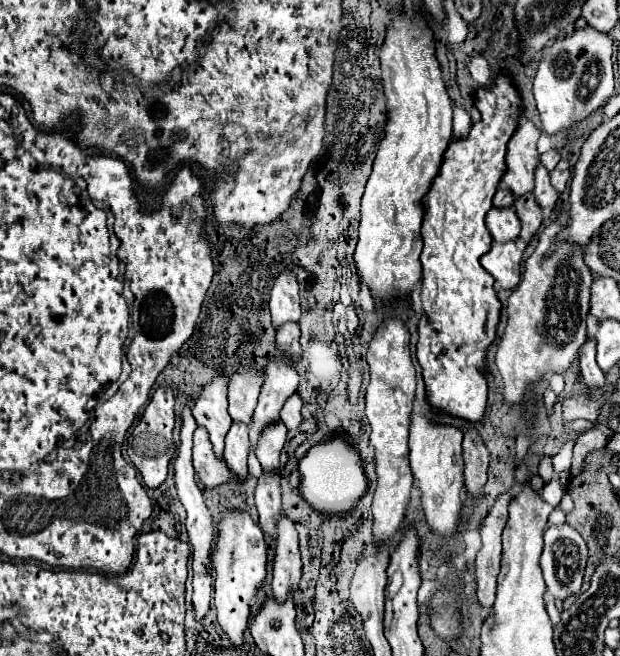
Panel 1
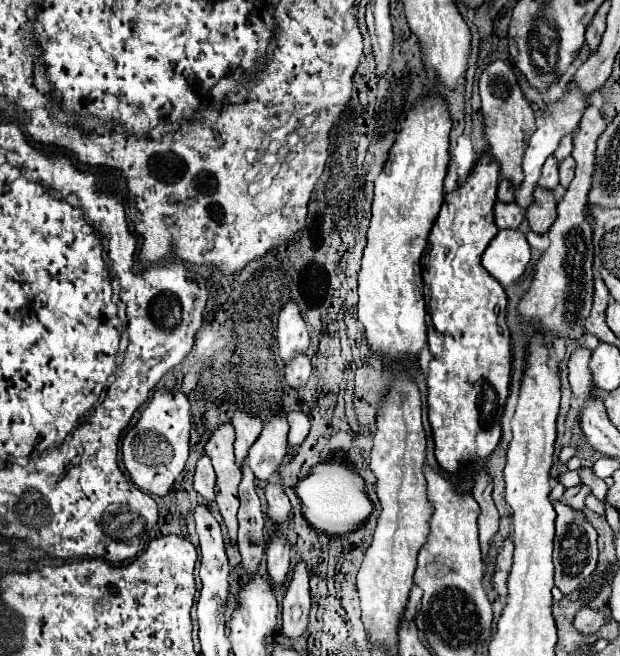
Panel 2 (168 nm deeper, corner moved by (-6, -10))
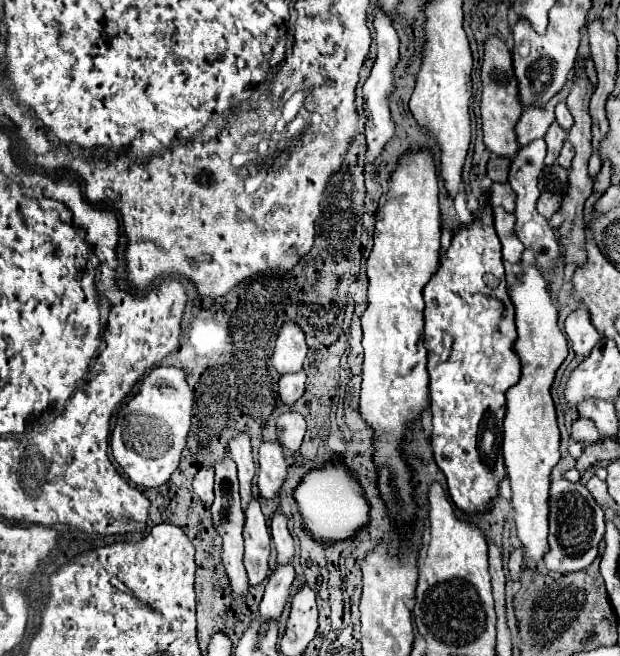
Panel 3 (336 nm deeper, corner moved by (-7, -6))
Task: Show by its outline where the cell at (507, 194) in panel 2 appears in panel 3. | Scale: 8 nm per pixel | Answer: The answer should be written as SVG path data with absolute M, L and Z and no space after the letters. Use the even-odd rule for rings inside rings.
M494 157L488 161L488 177L496 183L506 183L508 181L508 173L510 173L510 159L500 159Z

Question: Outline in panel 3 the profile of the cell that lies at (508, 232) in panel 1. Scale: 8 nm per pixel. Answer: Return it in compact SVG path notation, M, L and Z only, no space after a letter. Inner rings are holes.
M492 183L488 197L490 197L492 207L502 207L504 211L514 213L514 197L516 195L508 183Z

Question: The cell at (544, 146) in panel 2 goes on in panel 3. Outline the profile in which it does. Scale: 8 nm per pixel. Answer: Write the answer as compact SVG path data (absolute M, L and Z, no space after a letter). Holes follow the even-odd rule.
M536 139L532 143L528 143L526 147L520 149L520 153L512 159L512 167L510 167L510 177L508 183L512 185L514 193L516 193L516 235L522 241L522 245L534 253L538 265L552 269L562 265L560 261L560 245L558 245L558 237L556 233L550 229L548 221L536 213L536 201L540 197L540 189L538 189L538 175L544 169L544 155L546 155L546 141L544 139Z

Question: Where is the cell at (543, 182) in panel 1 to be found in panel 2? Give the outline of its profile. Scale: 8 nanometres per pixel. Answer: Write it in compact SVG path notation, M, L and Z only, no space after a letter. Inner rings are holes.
M549 155L545 165L543 165L543 171L541 171L541 179L539 179L539 187L545 187L545 189L555 189L559 185L559 175L557 175L557 159L555 155Z

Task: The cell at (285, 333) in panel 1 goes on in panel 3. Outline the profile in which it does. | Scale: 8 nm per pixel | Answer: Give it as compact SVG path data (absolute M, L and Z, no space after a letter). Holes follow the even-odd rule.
M298 371L298 373L286 373L280 377L278 381L280 385L280 397L284 403L294 403L296 399L300 399L304 395L304 385L306 385L306 373Z

